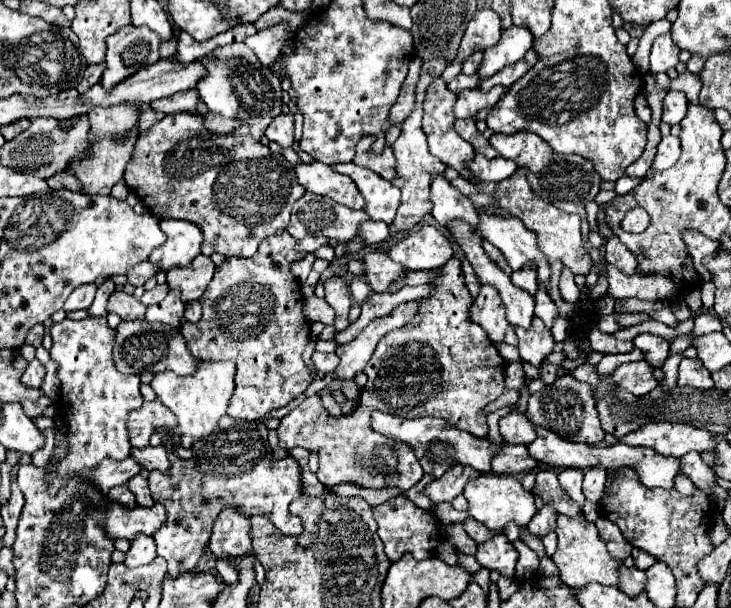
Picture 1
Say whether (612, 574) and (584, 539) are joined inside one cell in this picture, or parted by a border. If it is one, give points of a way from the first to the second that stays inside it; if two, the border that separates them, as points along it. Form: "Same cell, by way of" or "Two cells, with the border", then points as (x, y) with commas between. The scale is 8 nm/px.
Same cell, by way of (597, 557)

